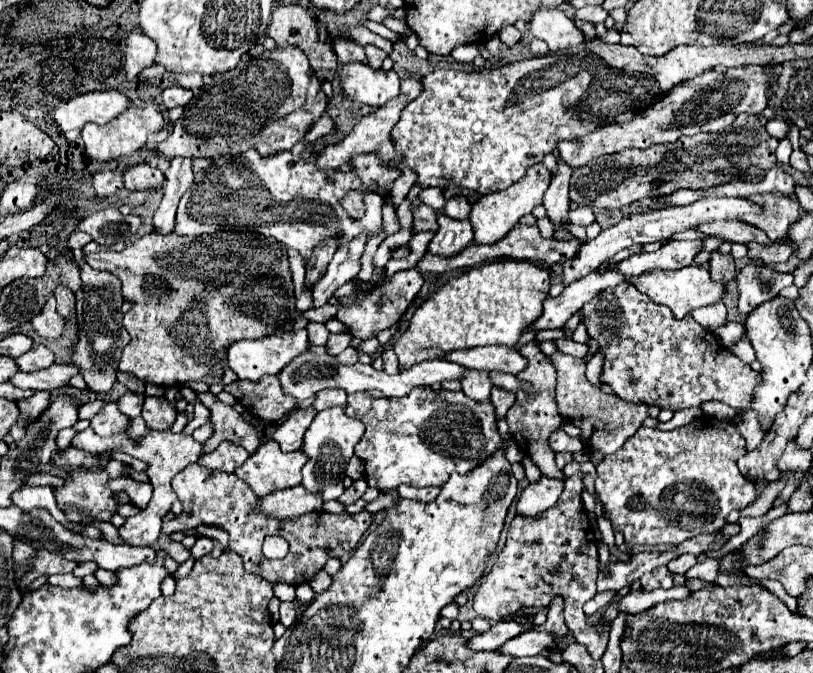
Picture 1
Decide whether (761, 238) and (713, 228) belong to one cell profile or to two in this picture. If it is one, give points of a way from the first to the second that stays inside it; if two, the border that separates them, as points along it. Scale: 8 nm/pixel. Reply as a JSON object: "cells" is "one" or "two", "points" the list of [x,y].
{"cells":"one","points":[[760,236]]}

